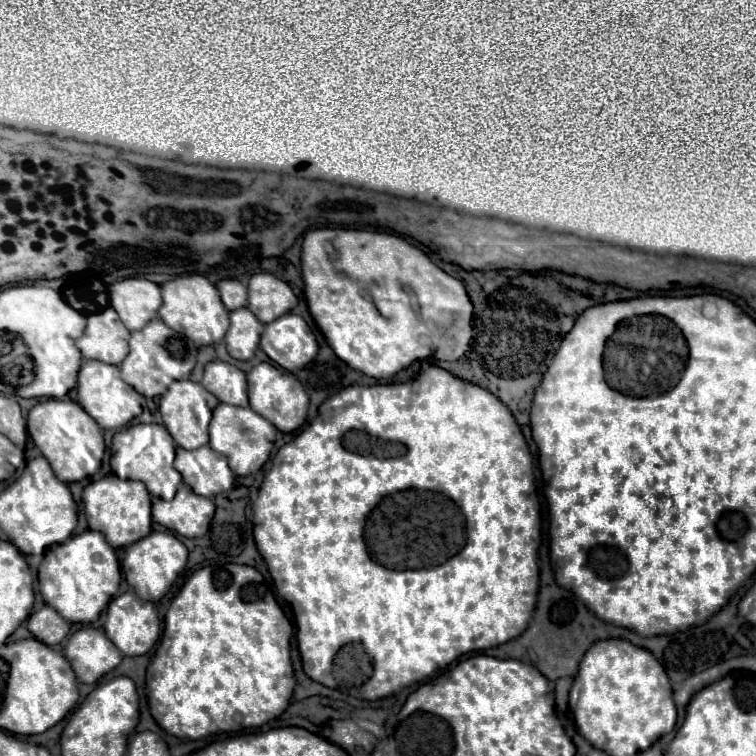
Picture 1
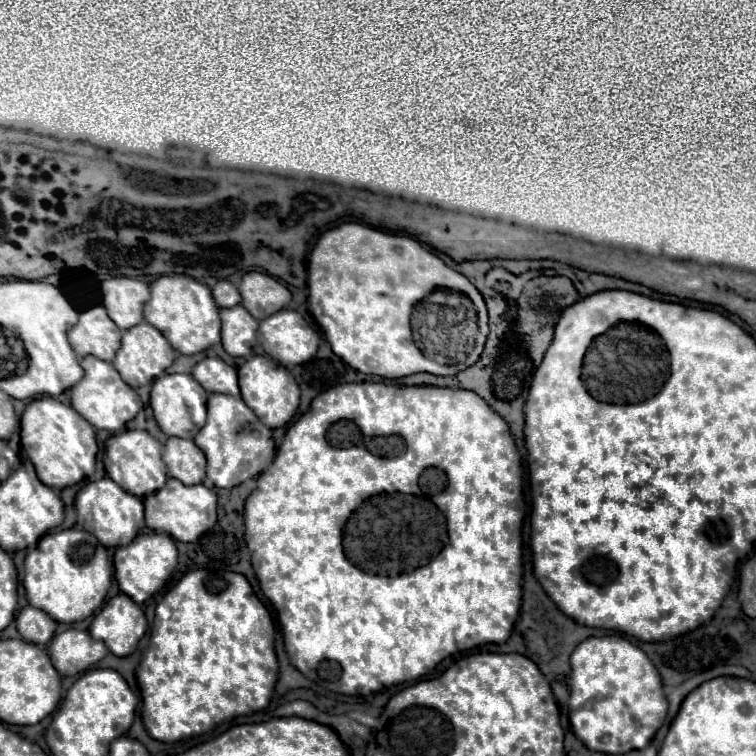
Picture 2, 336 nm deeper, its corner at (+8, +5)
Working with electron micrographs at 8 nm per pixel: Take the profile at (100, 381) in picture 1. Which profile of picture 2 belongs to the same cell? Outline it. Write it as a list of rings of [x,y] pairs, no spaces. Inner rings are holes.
[[[85,356],[81,358],[81,368],[85,370],[85,376],[79,384],[73,386],[71,406],[97,430],[117,432],[125,428],[125,424],[133,420],[141,408],[137,392],[133,392],[133,388],[121,380],[119,372],[113,368],[111,362],[99,360],[95,356]]]

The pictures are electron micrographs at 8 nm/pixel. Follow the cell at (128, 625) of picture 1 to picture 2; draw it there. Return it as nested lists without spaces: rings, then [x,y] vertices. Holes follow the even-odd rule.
[[[125,594],[111,598],[89,626],[89,634],[105,642],[115,656],[131,654],[145,630],[147,620],[143,610]]]

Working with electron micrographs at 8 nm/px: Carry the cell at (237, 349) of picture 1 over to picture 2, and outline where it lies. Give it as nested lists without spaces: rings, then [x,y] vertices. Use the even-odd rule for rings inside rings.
[[[239,304],[233,308],[219,310],[221,314],[221,336],[223,348],[231,356],[249,356],[255,346],[255,334],[259,322]]]

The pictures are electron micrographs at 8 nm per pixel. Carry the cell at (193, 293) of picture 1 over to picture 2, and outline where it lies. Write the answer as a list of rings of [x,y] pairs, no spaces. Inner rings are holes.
[[[183,274],[159,276],[151,284],[151,298],[143,306],[143,316],[149,324],[153,324],[161,334],[165,334],[167,342],[181,354],[199,354],[209,350],[213,344],[221,342],[221,320],[219,308],[213,302],[211,290]]]

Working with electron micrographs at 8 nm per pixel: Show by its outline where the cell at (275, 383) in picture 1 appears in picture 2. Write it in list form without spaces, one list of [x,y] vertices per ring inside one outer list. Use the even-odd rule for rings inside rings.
[[[253,356],[239,368],[239,388],[243,402],[261,418],[261,422],[269,428],[285,426],[299,408],[299,386],[291,372],[277,364],[269,356]]]

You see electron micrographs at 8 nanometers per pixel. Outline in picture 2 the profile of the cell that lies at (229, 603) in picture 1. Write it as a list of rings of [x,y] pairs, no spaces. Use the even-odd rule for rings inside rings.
[[[191,570],[157,604],[149,648],[137,670],[143,700],[143,724],[161,742],[177,742],[205,734],[233,716],[263,710],[277,680],[277,656],[273,650],[273,622],[267,608],[253,594],[251,584],[237,572]]]

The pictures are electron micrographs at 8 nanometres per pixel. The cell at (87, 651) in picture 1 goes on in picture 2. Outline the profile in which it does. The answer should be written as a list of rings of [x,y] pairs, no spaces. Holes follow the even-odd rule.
[[[65,630],[51,640],[47,648],[49,658],[61,676],[77,676],[89,666],[97,664],[105,654],[107,646],[81,630]]]

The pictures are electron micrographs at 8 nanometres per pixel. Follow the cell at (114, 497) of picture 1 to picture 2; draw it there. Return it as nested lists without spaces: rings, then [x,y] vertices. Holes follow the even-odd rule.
[[[109,476],[97,482],[89,482],[85,488],[81,488],[75,498],[75,510],[77,510],[77,528],[91,532],[107,548],[127,546],[145,526],[143,524],[143,500],[121,490]]]

